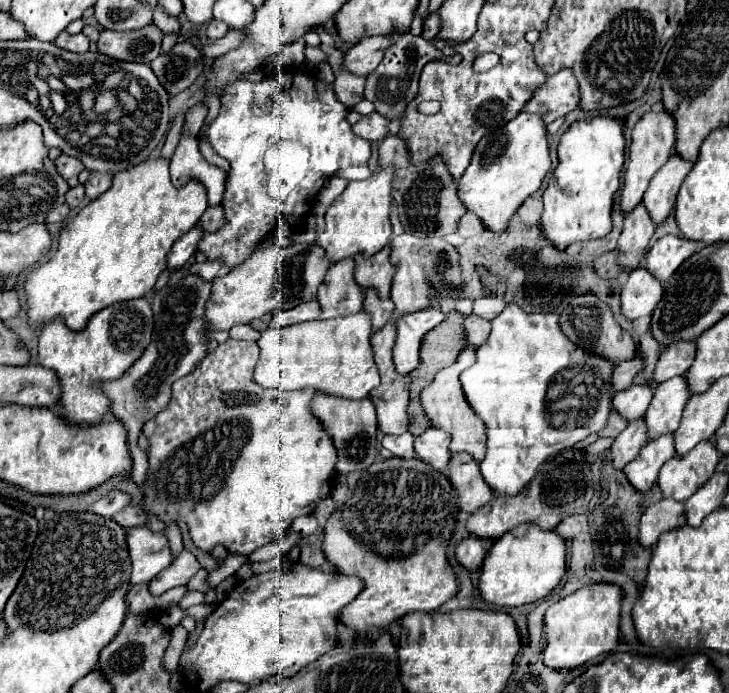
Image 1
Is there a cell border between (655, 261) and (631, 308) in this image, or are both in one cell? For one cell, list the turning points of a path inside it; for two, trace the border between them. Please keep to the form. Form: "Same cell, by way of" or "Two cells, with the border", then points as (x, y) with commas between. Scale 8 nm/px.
Two cells, with the border (643, 266), (658, 281), (661, 282)

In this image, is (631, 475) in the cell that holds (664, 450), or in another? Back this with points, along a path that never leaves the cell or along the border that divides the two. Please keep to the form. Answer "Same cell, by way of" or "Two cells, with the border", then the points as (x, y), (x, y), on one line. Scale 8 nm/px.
Same cell, by way of (652, 469)

